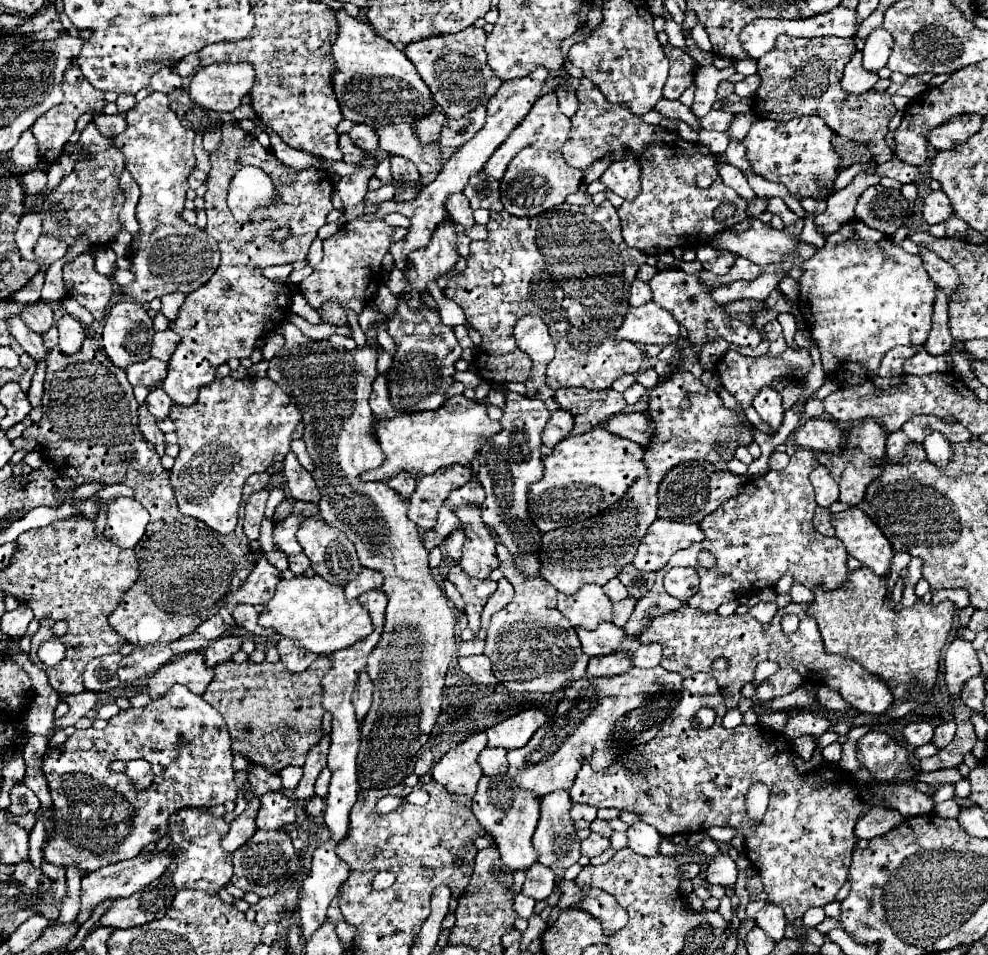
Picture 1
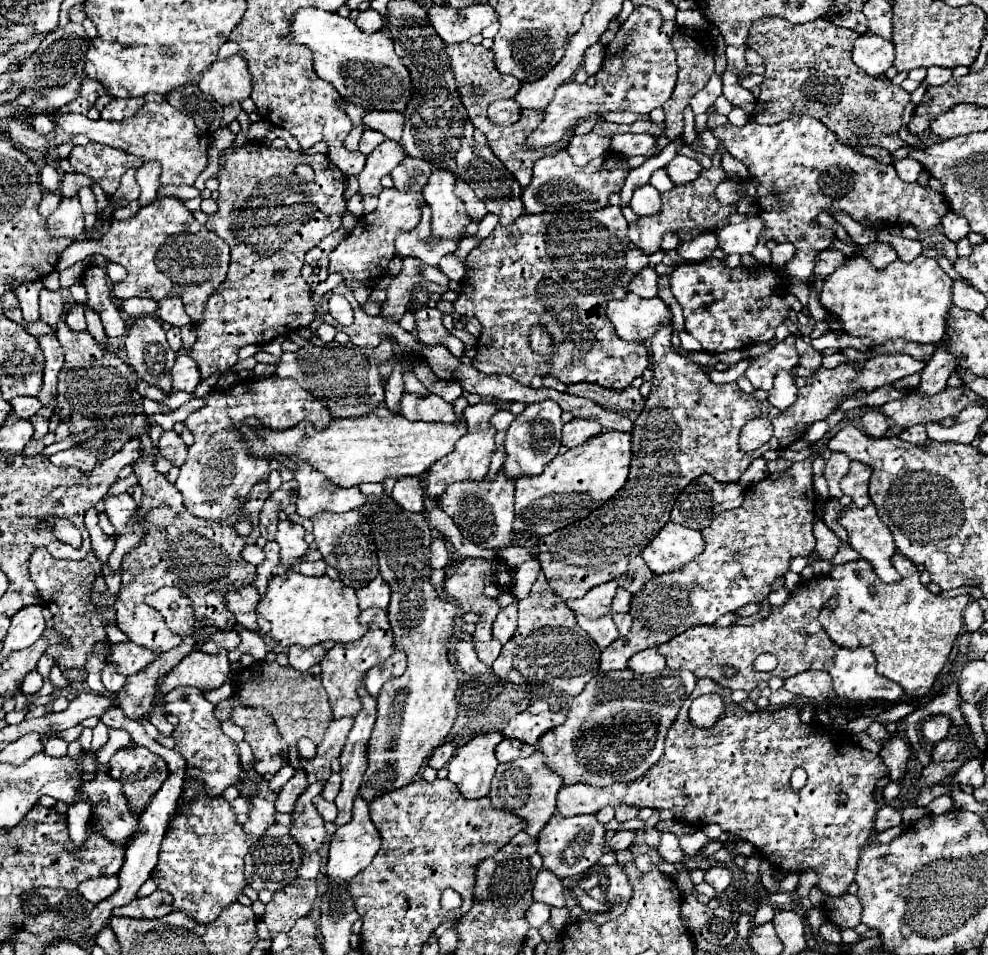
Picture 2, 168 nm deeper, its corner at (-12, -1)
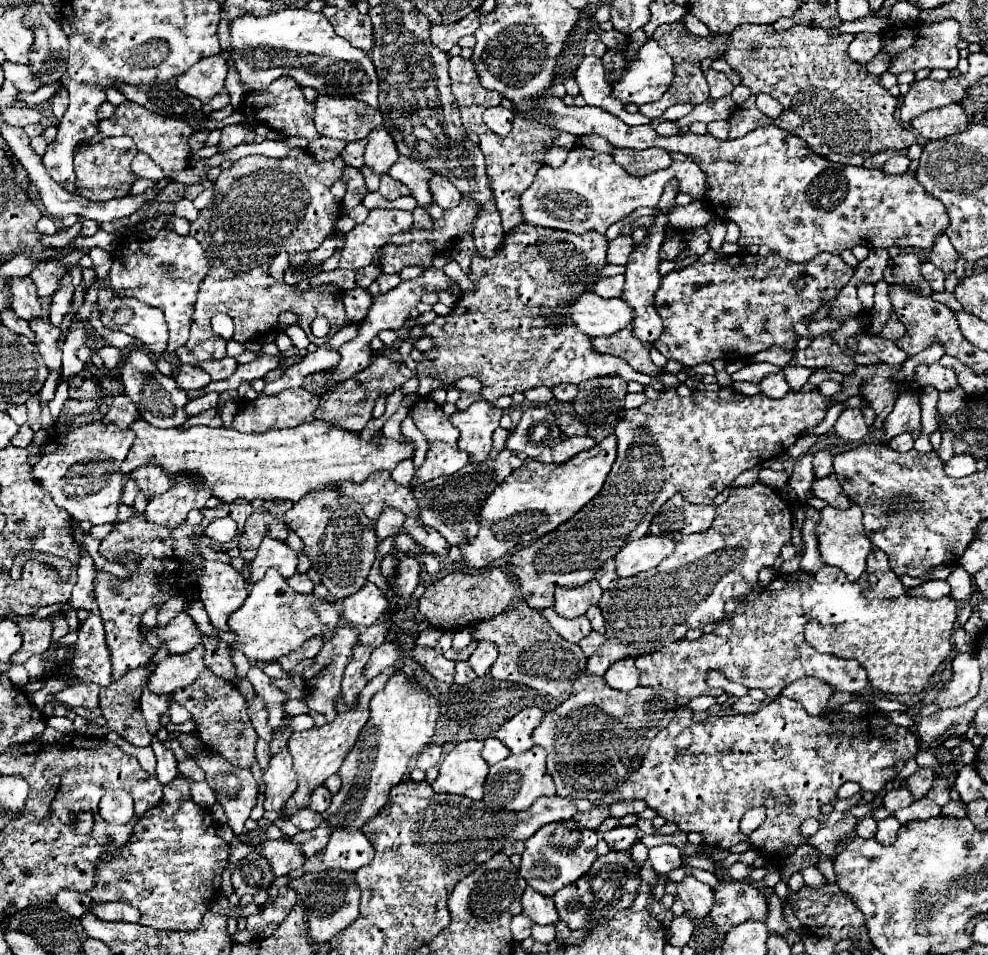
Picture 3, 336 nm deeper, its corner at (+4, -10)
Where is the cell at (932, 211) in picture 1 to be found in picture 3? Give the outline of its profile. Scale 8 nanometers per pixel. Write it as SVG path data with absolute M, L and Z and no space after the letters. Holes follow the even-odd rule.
M940 235L930 251L930 261L948 275L956 271L956 259L958 259L958 253L952 247L948 235Z

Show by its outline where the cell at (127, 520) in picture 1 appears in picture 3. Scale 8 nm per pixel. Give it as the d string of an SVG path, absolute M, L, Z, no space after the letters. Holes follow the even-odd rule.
M68 399L60 411L56 423L66 425L68 429L56 433L42 449L40 461L32 467L32 477L40 483L40 487L52 495L54 503L68 511L74 521L90 521L98 523L114 523L118 515L118 507L122 503L122 489L126 477L120 473L120 465L126 453L132 447L134 433L132 429L122 429L118 425L106 425L104 417L92 419L86 427L74 427L74 419L84 415L90 417L100 411L102 401L78 401Z

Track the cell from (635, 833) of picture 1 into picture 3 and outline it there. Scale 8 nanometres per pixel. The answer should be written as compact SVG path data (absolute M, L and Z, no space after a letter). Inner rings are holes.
M658 845L650 849L650 861L658 875L666 875L668 871L682 867L682 853L674 845Z

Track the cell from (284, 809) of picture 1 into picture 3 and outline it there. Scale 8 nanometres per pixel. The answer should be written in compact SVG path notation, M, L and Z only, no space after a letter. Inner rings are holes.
M288 747L274 755L264 771L264 809L280 811L296 789L296 773Z

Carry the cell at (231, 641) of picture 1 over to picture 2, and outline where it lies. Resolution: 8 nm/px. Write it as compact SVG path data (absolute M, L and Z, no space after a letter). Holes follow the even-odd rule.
M218 630L218 632L214 632L214 634L202 644L202 650L208 652L208 654L216 654L216 652L220 652L220 650L230 652L230 650L238 648L240 642L242 642L242 640L240 640L240 634L238 634L236 630Z

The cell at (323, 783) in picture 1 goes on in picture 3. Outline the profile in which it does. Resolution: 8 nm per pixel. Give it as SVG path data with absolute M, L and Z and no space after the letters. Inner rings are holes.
M322 785L318 787L314 793L312 793L312 799L310 799L310 809L316 811L316 813L324 813L330 805L330 799L332 799L332 793Z

